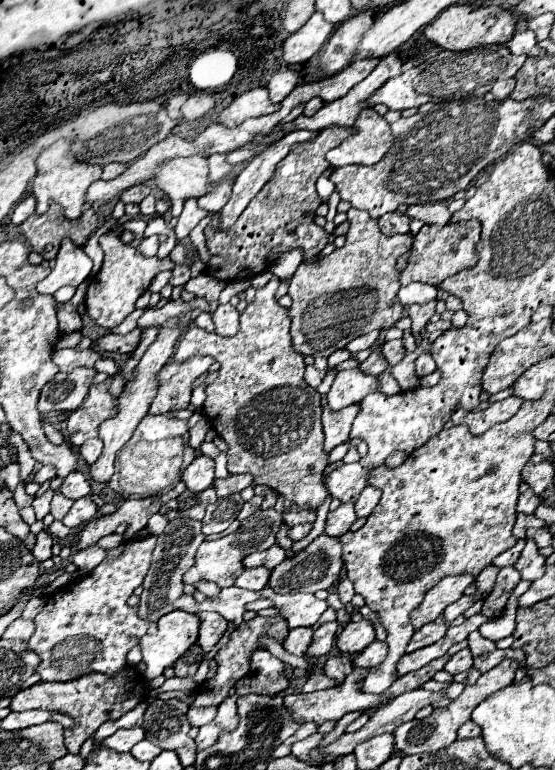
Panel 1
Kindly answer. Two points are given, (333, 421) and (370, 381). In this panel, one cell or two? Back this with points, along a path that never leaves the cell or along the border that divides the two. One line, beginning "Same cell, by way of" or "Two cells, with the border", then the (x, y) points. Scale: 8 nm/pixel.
Two cells, with the border (326, 396), (328, 402), (327, 404), (331, 408), (331, 411), (342, 410), (342, 408), (345, 408), (346, 406), (355, 403), (361, 403)

